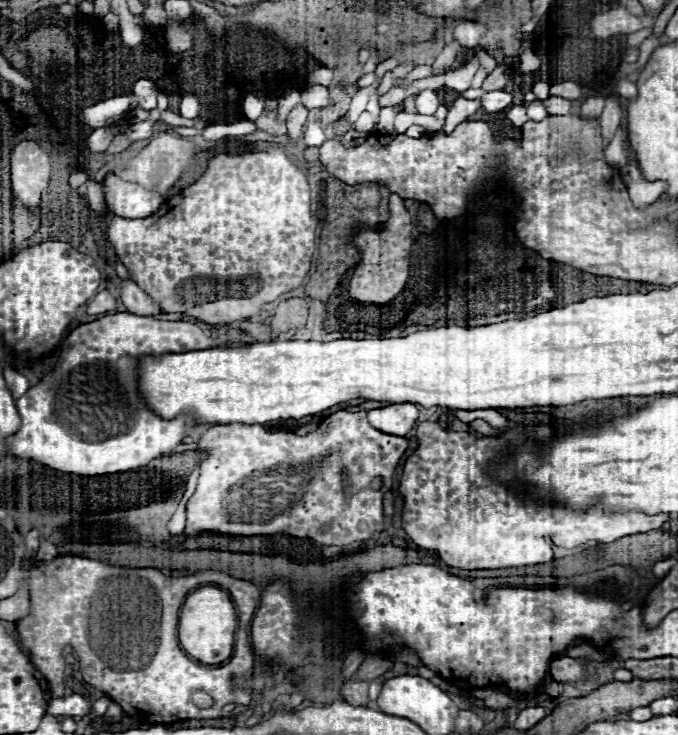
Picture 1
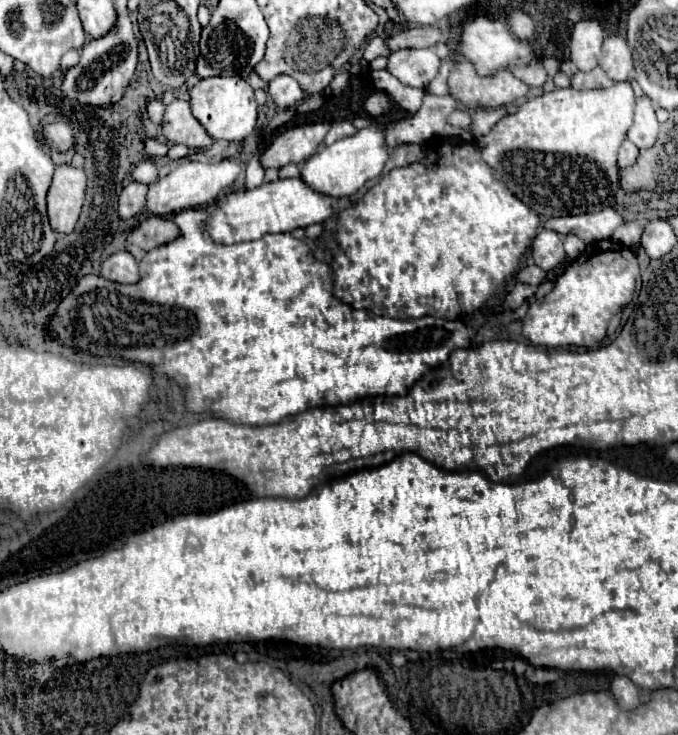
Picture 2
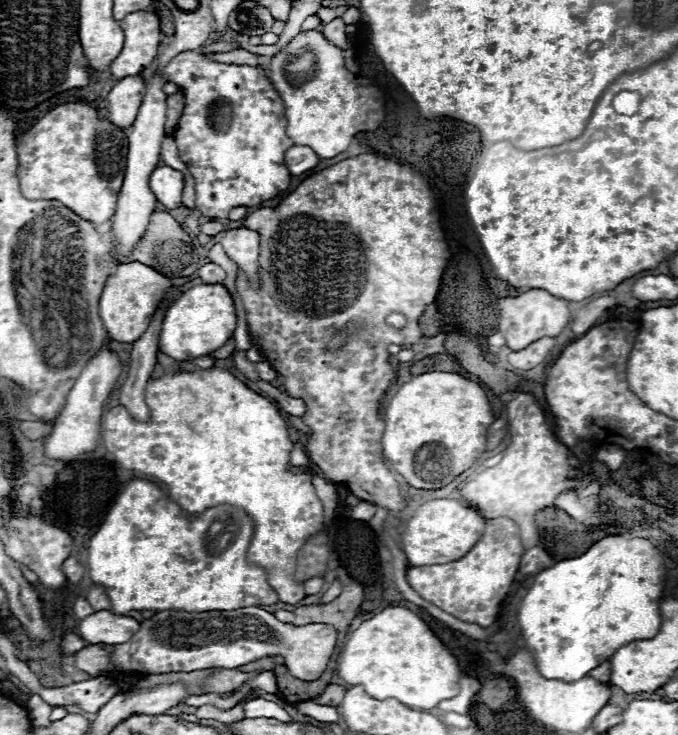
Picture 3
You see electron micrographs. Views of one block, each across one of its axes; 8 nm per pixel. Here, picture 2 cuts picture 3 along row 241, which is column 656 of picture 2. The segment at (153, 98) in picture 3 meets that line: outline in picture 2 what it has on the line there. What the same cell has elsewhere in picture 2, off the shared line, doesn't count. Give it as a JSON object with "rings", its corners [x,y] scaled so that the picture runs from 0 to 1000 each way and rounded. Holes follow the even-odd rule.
{"rings":[[[941,133],[938,152],[935,152],[935,169],[926,177],[926,190],[935,193],[941,201],[959,201],[965,199],[971,180],[973,180],[973,169],[968,163],[959,133]]]}

